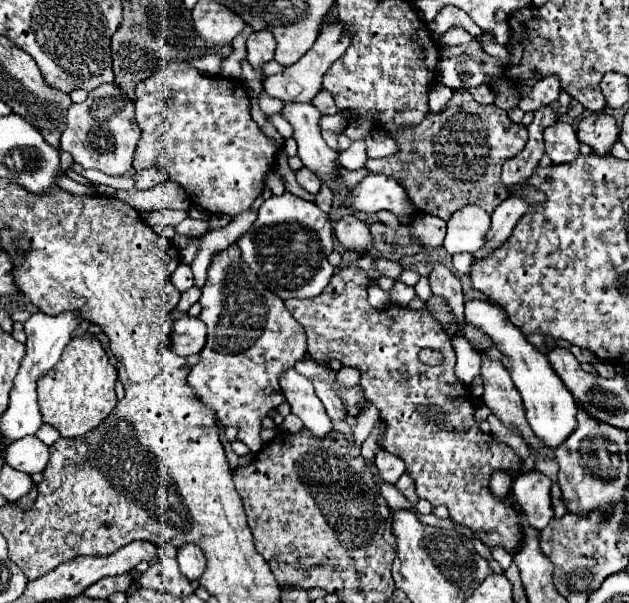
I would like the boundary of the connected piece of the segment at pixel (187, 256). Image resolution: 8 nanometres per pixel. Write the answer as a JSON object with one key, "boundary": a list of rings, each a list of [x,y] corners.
{"boundary":[[[189,237],[189,244],[186,248],[181,250],[182,263],[191,265],[197,251],[197,237]]]}

